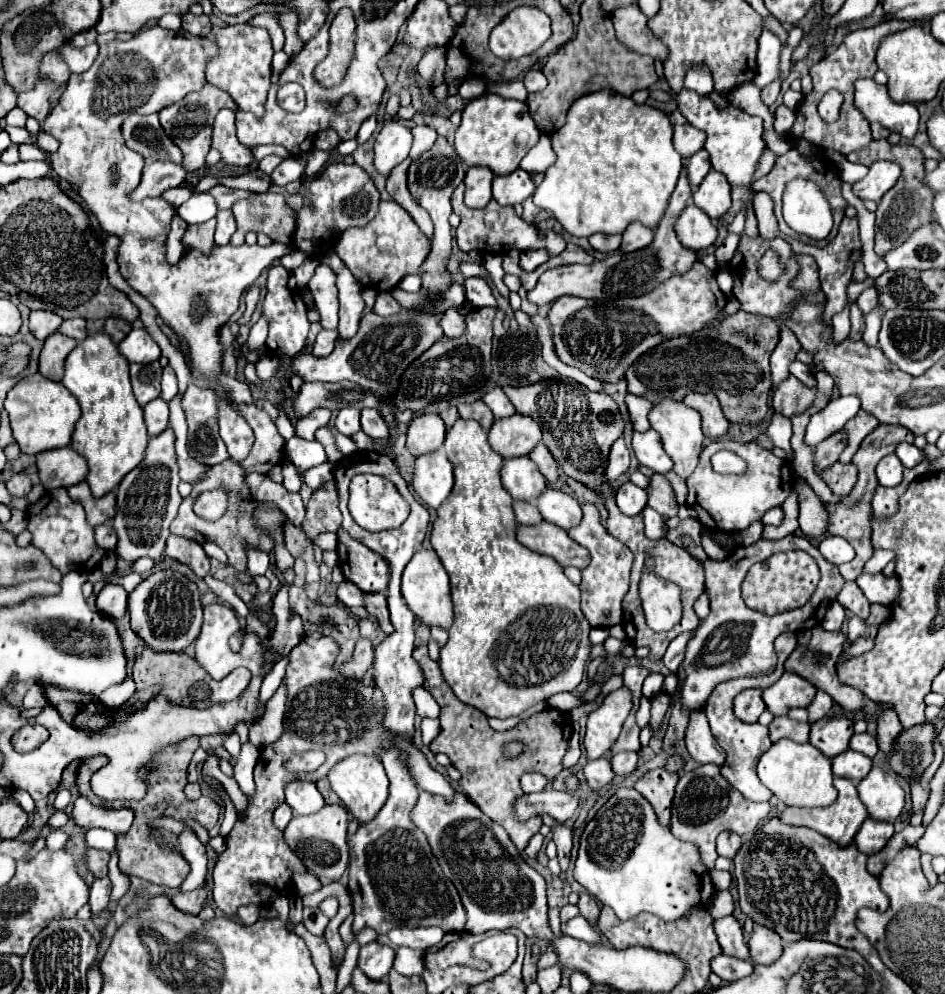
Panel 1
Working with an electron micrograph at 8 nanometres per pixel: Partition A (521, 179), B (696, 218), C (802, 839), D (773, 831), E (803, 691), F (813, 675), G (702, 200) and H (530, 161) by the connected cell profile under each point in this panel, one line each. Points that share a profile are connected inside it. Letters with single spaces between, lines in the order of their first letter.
A
B
C D
E
F
G
H

